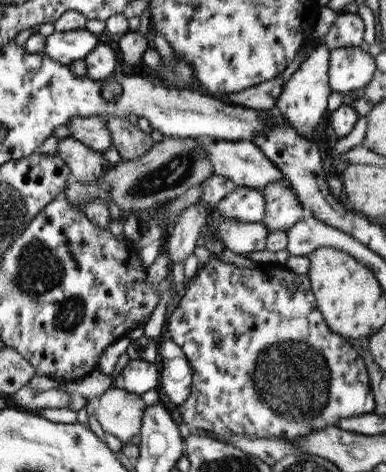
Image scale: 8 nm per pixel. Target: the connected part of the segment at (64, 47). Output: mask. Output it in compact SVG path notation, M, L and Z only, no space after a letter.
M86 29L71 32L53 32L47 36L44 53L63 65L84 58L99 44L97 35Z

